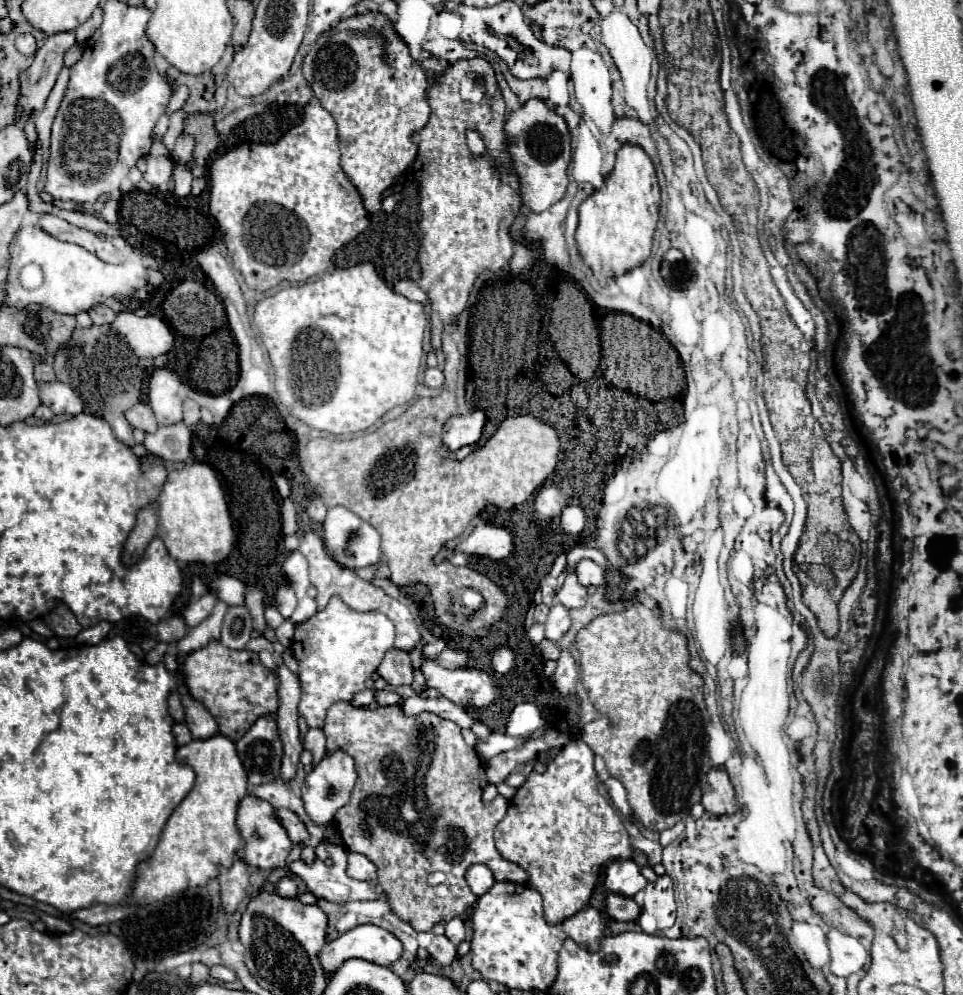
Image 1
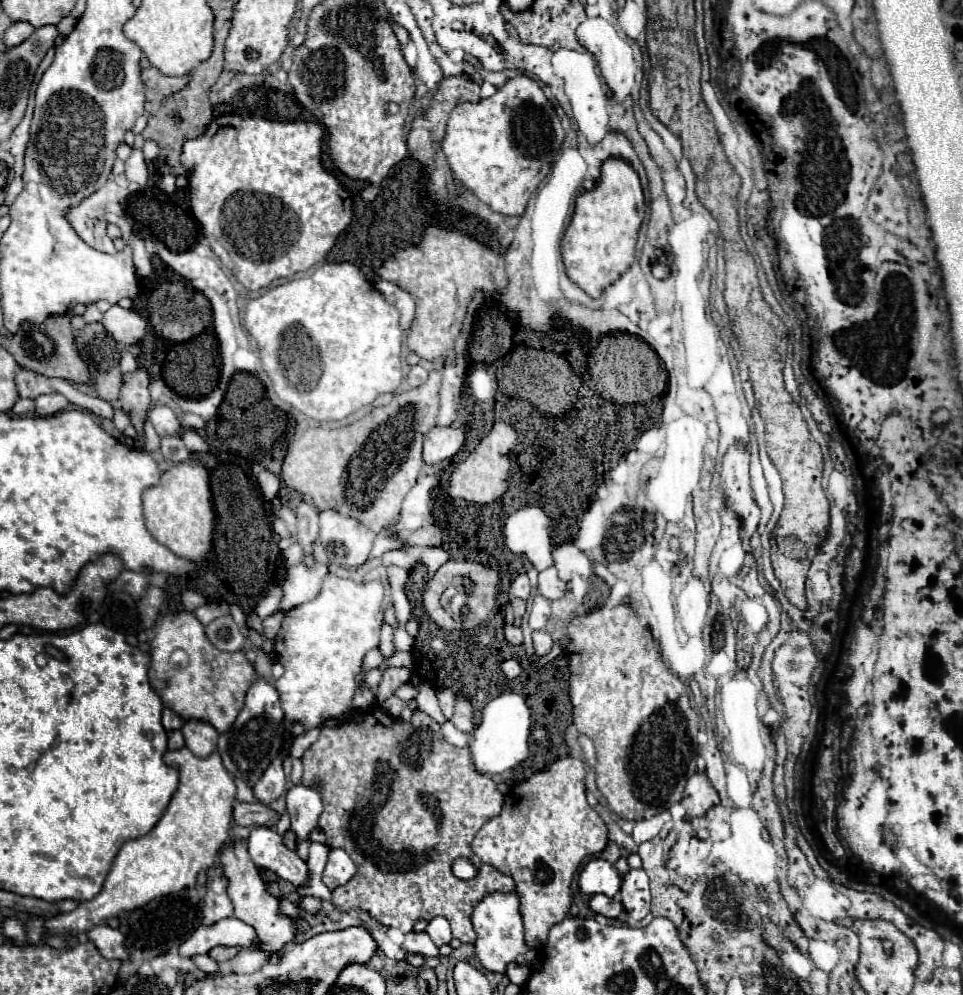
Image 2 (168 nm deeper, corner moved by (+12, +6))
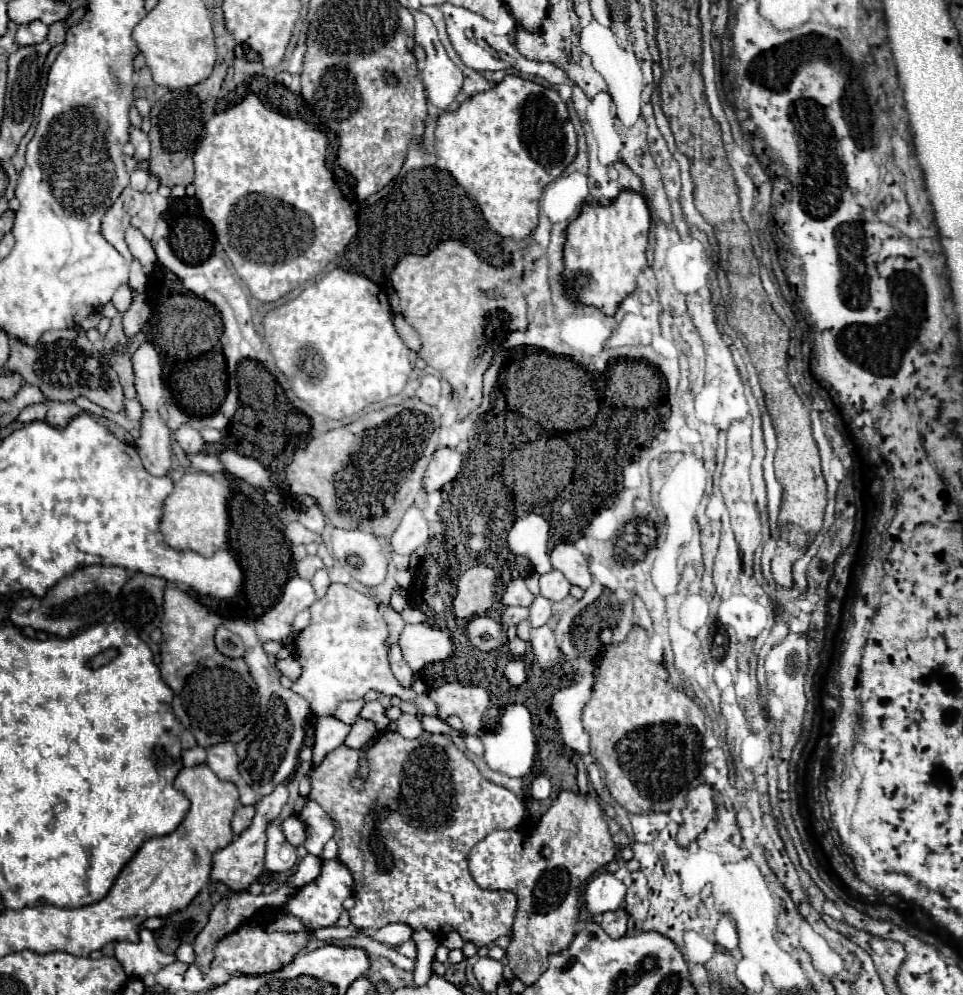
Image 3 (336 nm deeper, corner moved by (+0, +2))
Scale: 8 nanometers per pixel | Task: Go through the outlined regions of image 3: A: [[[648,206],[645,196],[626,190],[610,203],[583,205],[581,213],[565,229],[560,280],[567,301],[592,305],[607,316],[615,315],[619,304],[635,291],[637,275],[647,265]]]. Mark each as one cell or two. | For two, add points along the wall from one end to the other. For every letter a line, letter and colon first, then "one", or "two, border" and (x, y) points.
A: one

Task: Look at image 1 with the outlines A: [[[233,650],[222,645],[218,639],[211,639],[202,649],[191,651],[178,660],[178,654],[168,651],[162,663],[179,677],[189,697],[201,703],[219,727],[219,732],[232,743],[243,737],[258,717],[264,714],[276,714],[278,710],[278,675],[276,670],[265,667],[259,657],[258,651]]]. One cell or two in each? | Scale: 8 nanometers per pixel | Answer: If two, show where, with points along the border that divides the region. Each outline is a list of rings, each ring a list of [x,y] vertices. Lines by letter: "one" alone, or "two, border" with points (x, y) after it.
A: one

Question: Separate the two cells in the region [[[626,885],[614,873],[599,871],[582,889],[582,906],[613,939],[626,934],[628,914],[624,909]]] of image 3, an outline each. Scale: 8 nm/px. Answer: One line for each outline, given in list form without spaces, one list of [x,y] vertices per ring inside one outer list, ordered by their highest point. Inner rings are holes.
[[[599,871],[582,889],[582,906],[593,918],[624,906],[626,885],[614,873]]]
[[[624,907],[603,913],[603,916],[597,917],[597,920],[600,927],[613,939],[619,939],[626,934],[628,914]]]

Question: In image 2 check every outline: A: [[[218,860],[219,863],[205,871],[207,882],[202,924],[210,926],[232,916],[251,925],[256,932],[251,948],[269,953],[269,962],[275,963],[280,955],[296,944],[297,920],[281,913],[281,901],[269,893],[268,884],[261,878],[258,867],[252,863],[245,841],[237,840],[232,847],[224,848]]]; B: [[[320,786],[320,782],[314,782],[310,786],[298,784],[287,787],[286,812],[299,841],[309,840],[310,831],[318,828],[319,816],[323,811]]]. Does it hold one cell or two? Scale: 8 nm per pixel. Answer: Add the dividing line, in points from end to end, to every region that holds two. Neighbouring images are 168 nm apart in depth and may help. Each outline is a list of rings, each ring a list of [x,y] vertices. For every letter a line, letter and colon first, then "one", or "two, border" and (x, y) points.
A: two, border (219, 862), (227, 879), (226, 892), (233, 907), (232, 915)
B: one

